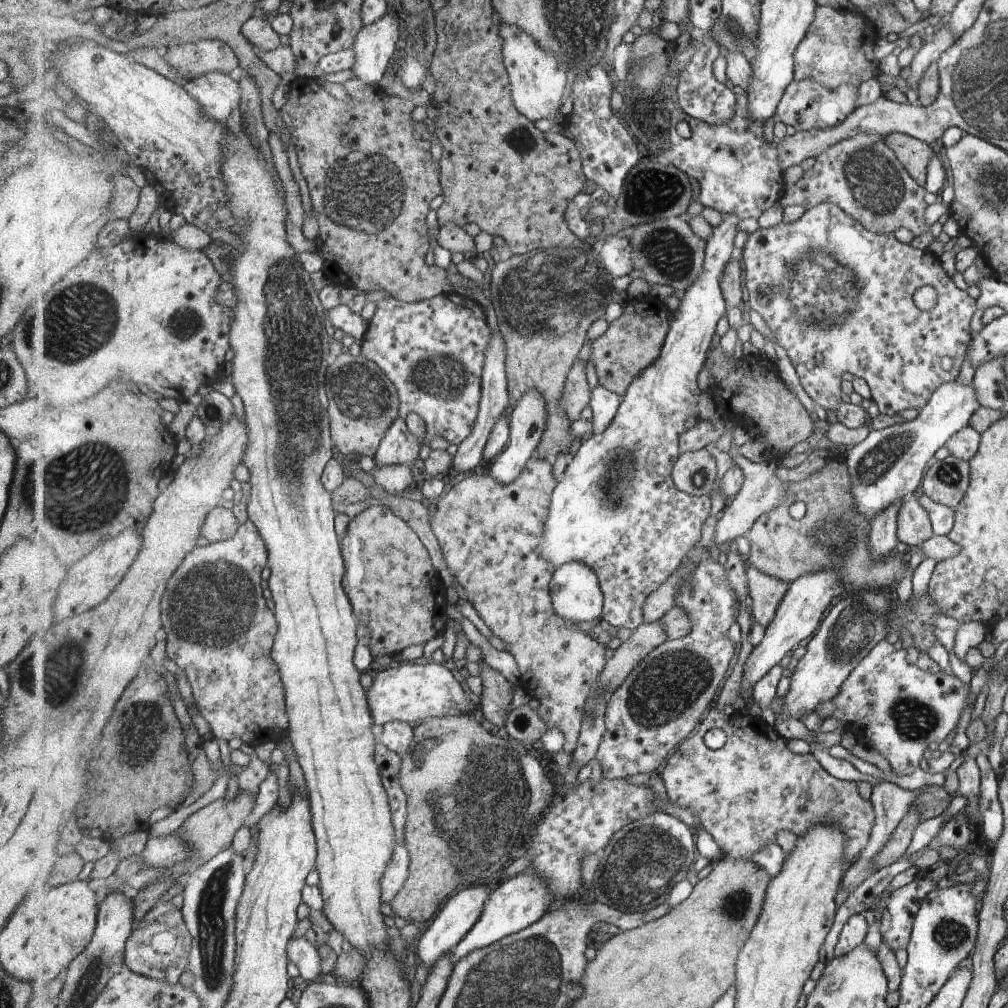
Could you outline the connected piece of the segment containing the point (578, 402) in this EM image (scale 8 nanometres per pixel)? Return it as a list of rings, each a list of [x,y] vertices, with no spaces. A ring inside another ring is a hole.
[[[579,359],[570,370],[560,402],[571,422],[579,420],[581,412],[590,406],[591,402],[592,391],[587,382],[587,372],[585,372],[587,366],[585,364],[585,361]]]

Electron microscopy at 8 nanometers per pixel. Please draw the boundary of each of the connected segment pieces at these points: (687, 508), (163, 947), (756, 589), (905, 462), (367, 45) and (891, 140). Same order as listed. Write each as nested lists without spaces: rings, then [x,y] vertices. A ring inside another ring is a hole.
[[[731,215],[729,218],[720,222],[716,227],[713,227],[713,236],[709,237],[707,242],[707,260],[705,260],[704,271],[700,279],[691,286],[690,289],[684,290],[680,293],[679,308],[673,313],[671,320],[668,322],[669,334],[667,335],[666,342],[663,345],[659,358],[650,366],[647,367],[639,376],[636,376],[628,388],[626,395],[622,399],[617,416],[613,419],[611,426],[603,434],[593,434],[590,439],[580,444],[577,452],[568,464],[562,475],[561,483],[555,489],[552,496],[552,503],[550,514],[546,520],[546,528],[544,529],[544,541],[540,545],[540,551],[547,557],[558,569],[563,564],[569,561],[583,561],[591,568],[595,569],[598,574],[601,588],[604,594],[604,609],[602,618],[607,620],[613,626],[618,628],[630,628],[632,631],[639,628],[643,623],[643,609],[647,598],[653,594],[661,585],[678,569],[682,566],[687,553],[699,542],[701,542],[701,526],[705,524],[705,520],[711,516],[711,496],[703,495],[694,497],[687,494],[685,491],[679,490],[674,481],[672,472],[674,464],[682,453],[680,451],[680,440],[687,431],[690,431],[694,426],[700,423],[700,406],[699,397],[704,393],[701,391],[701,386],[697,382],[701,370],[706,366],[708,360],[708,353],[712,348],[713,334],[715,328],[719,324],[719,320],[723,318],[723,314],[728,311],[729,306],[725,300],[722,288],[721,277],[723,271],[733,256],[735,250],[735,236],[737,236],[737,222],[739,217]]]
[[[170,901],[159,903],[145,917],[134,924],[134,931],[126,942],[126,964],[133,972],[172,985],[179,982],[181,974],[188,968],[192,934],[188,929],[181,909]]]
[[[749,566],[748,587],[752,599],[751,619],[767,628],[776,617],[777,609],[789,590],[790,583]]]
[[[952,380],[943,383],[930,396],[926,406],[918,410],[912,420],[895,423],[882,429],[871,429],[869,434],[845,453],[854,484],[856,511],[872,520],[892,502],[917,495],[922,473],[932,461],[938,448],[954,432],[968,425],[969,417],[979,407],[974,386]]]
[[[386,14],[378,23],[362,28],[354,44],[355,66],[351,69],[355,79],[377,89],[377,84],[385,78],[389,60],[399,50],[397,42],[401,38],[398,14]]]
[[[891,133],[883,137],[884,143],[898,157],[898,161],[919,186],[926,183],[925,166],[933,154],[932,145],[919,142],[915,137],[903,133]]]

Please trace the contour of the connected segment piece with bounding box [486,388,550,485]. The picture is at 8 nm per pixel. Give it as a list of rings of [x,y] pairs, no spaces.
[[[531,388],[520,398],[510,416],[509,446],[501,454],[498,454],[486,469],[503,484],[513,484],[514,480],[519,478],[519,475],[523,472],[529,459],[541,448],[543,438],[547,432],[549,418],[546,398],[538,388]]]

